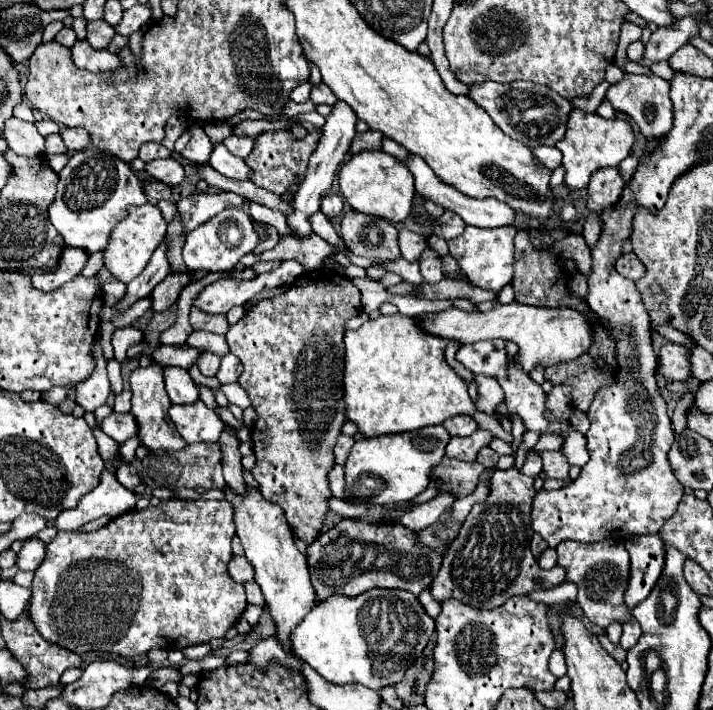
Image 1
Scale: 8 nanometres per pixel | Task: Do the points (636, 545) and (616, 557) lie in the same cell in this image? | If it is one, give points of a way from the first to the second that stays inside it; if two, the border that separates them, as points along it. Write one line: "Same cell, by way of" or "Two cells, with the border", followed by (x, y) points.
Two cells, with the border (623, 542), (624, 548), (629, 554), (629, 578), (628, 585), (625, 587), (623, 601), (625, 609), (628, 609), (630, 614)

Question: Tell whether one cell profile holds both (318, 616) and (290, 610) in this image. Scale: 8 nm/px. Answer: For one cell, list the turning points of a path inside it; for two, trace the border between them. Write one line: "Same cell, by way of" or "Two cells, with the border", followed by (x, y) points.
Two cells, with the border (291, 651), (292, 632), (296, 629), (296, 626), (300, 625), (300, 622), (303, 622), (304, 616), (316, 606), (317, 602)

